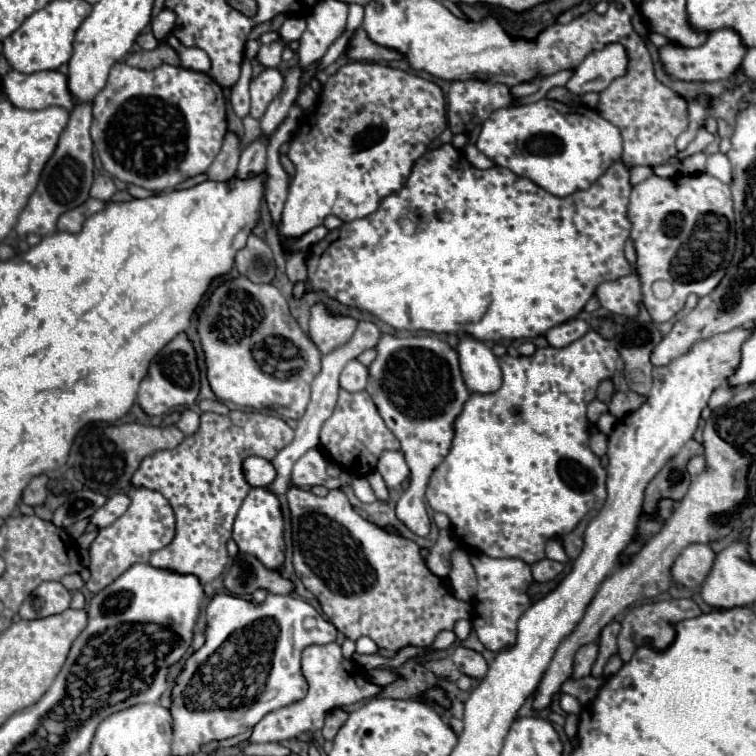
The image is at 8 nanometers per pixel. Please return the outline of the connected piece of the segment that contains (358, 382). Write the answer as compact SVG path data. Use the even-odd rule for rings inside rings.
M352 359L340 373L340 387L346 389L346 391L362 391L368 383L368 369Z

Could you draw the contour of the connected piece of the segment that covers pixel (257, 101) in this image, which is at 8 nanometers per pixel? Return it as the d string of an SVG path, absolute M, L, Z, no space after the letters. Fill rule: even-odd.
M264 69L256 79L250 83L250 97L252 107L250 115L254 119L260 119L270 105L270 101L282 91L282 73L278 69Z

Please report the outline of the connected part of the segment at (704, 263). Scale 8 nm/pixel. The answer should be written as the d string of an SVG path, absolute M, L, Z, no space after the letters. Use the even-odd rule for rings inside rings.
M702 173L698 177L676 177L676 179L662 179L652 175L650 179L634 185L628 205L628 215L632 221L632 233L630 239L636 245L638 253L638 275L642 279L642 291L644 291L644 307L650 313L650 317L656 323L672 319L686 303L688 295L704 297L722 281L732 253L734 253L734 231L730 229L730 221L734 219L732 209L732 195L730 187L718 181L716 177ZM654 281L670 281L674 285L674 293L668 299L656 299L652 295L652 283Z

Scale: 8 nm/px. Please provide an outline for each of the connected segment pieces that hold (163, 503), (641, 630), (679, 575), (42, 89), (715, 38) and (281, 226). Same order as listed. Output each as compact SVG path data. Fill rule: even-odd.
M132 487L128 495L132 499L128 511L122 517L118 517L112 525L100 529L96 539L88 547L88 553L90 553L88 569L92 577L86 583L86 587L92 593L102 591L106 585L110 585L132 565L148 563L154 551L166 547L166 543L174 539L174 511L170 503L162 497L162 493L146 487Z
M670 599L632 607L630 613L622 619L622 629L618 633L618 655L622 657L622 661L628 661L644 639L652 639L656 649L666 649L674 641L674 625L682 619L698 617L700 613L700 607L692 599Z
M708 545L686 547L672 567L674 579L684 587L700 587L714 565L716 553Z
M10 71L2 79L2 89L20 109L44 109L60 105L72 111L76 105L68 89L68 77L60 71L40 71L30 75Z
M724 27L724 29L718 29L718 31L710 33L708 41L706 41L704 45L696 47L696 49L668 43L668 45L660 47L660 59L662 59L664 69L668 71L668 75L674 77L674 79L710 83L710 81L728 79L728 77L740 67L740 63L742 63L746 51L748 51L748 47L742 43L740 33L736 33L734 29Z
M346 63L342 65L334 75L328 77L326 85L324 85L324 91L316 103L316 111L314 115L308 115L304 121L302 121L302 127L296 131L296 135L290 139L290 145L288 145L288 159L294 163L294 175L290 177L290 187L288 187L288 199L284 203L284 209L282 209L282 217L280 217L280 223L278 223L278 237L282 239L300 239L302 235L306 235L308 231L312 231L314 227L322 225L324 219L328 215L336 215L340 217L342 221L354 221L354 219L360 219L360 217L366 217L370 213L374 213L380 205L380 201L384 197L388 197L390 193L396 193L398 189L404 187L408 175L410 175L410 169L414 165L414 161L418 161L428 145L446 129L446 105L444 105L444 95L440 91L440 87L436 83L430 83L418 75L412 75L408 71L402 71L402 69L394 69L390 65L378 65L378 63Z

